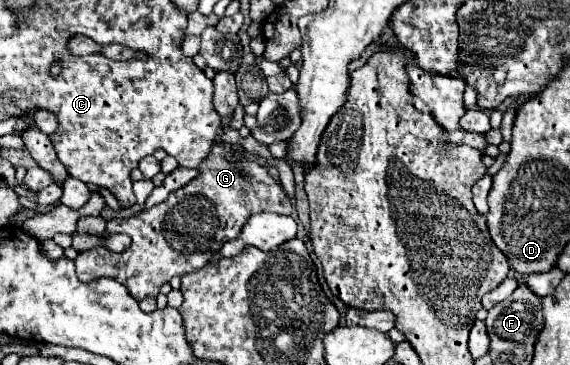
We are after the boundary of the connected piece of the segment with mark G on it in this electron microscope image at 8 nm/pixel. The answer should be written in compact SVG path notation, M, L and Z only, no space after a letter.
M217 143L213 153L209 153L209 161L199 165L199 171L201 173L191 183L173 191L163 203L135 217L109 221L105 235L125 233L131 237L131 247L123 253L113 253L103 245L81 251L75 259L77 277L81 281L113 277L123 283L137 301L143 301L149 295L157 295L159 287L171 281L171 277L183 277L205 267L209 257L217 253L225 241L233 241L241 235L251 215L263 211L291 215L293 205L289 197L267 169L231 153L229 145Z

